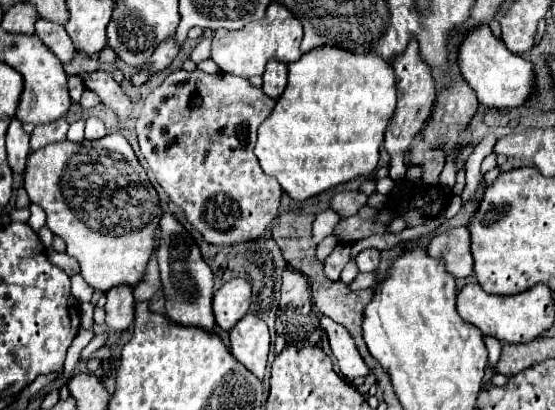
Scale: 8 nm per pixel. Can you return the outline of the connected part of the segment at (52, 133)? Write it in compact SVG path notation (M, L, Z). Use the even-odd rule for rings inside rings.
M58 119L56 123L46 123L46 125L42 125L42 127L36 127L36 129L32 131L32 139L30 139L32 151L42 149L42 147L46 147L48 143L66 139L66 131L68 131L66 119Z

